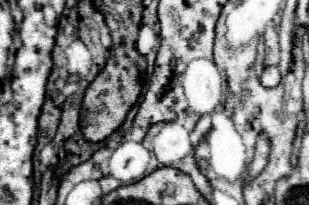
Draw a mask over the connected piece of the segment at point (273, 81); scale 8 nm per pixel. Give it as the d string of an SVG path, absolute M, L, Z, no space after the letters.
M265 67L263 75L261 75L261 85L263 87L277 87L279 81L281 81L279 69L277 67Z

